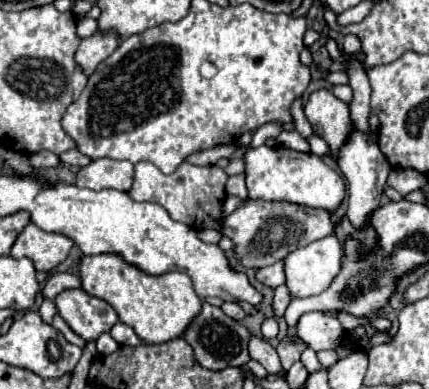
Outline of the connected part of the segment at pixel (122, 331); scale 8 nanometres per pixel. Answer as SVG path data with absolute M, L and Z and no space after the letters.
M117 322L117 324L111 328L109 334L111 334L119 344L129 344L129 346L141 344L141 338L135 334L135 330L133 330L131 326L123 324L123 322Z

